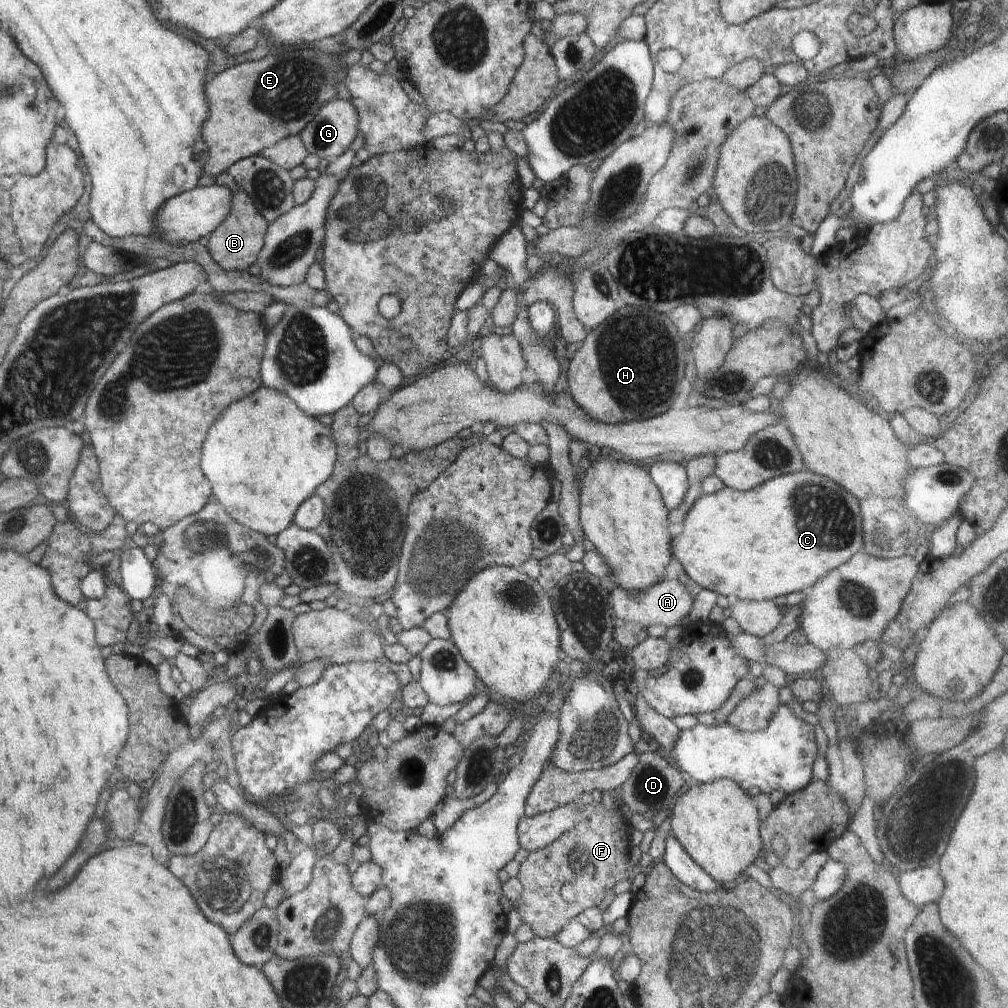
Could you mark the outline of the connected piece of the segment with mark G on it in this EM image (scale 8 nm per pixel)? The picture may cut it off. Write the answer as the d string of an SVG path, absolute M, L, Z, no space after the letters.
M333 97L300 134L306 150L322 160L340 156L358 133L354 105L346 99Z

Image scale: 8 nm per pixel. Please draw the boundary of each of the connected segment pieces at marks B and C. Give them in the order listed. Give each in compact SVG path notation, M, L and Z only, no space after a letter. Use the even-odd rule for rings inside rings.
M242 190L232 193L230 212L224 222L212 232L207 249L212 258L226 271L246 271L255 267L264 246L265 232L269 222L258 212L252 199Z
M808 470L771 478L760 486L747 491L722 487L722 490L718 490L714 494L703 494L688 510L682 534L671 540L672 556L682 564L688 582L696 589L708 589L724 596L737 596L739 599L749 601L772 601L773 598L787 596L792 592L800 590L807 592L816 581L826 576L830 570L834 570L834 568L842 566L844 562L848 562L862 548L862 516L860 516L858 500L852 494L848 494L844 488L834 484L832 480L828 480L824 476L818 476L818 474L812 474Z

